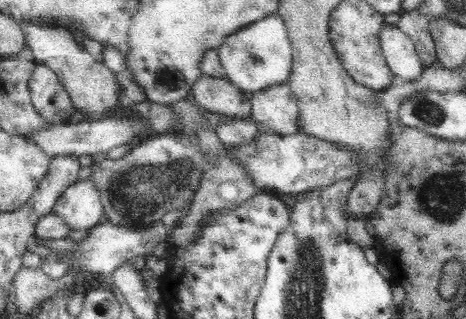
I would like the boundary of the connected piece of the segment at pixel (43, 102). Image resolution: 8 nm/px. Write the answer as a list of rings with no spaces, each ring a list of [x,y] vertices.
[[[37,65],[28,81],[30,89],[30,98],[36,112],[51,124],[62,124],[71,121],[71,115],[75,113],[76,109],[73,107],[70,95],[64,88],[58,75],[45,65]]]

